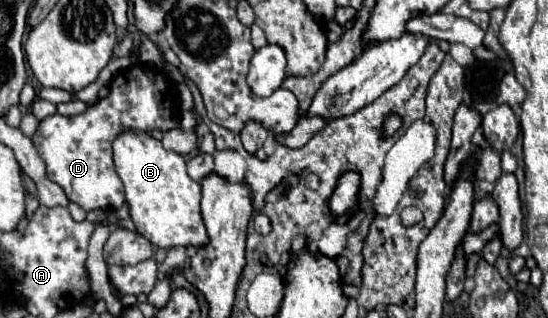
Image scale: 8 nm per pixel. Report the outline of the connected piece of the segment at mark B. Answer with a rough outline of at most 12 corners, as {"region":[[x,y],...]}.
{"region":[[146,131],[112,141],[136,231],[204,247],[200,183]]}

